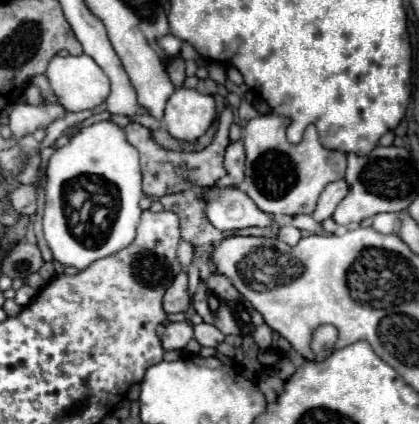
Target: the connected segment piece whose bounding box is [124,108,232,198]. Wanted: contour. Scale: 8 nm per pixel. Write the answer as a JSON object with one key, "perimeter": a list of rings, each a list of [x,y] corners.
{"perimeter":[[[226,108],[220,114],[220,126],[218,132],[214,136],[214,142],[204,148],[202,152],[172,152],[162,148],[154,138],[152,138],[152,130],[144,128],[138,122],[130,122],[124,132],[126,132],[126,140],[130,144],[134,144],[134,148],[138,148],[140,152],[140,168],[142,168],[142,190],[146,196],[166,196],[166,194],[176,194],[176,192],[184,192],[188,188],[210,188],[214,186],[220,178],[226,176],[224,170],[224,150],[228,146],[228,128],[232,124],[232,110]]]}

